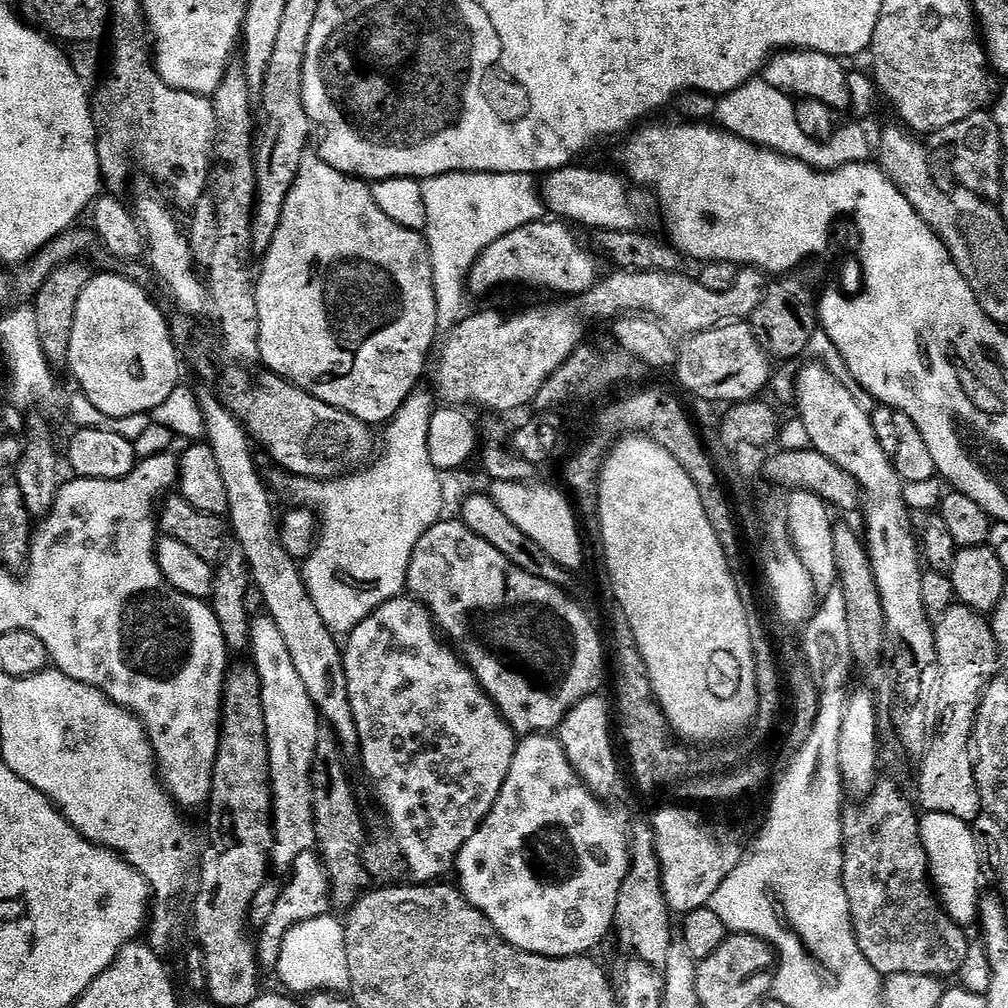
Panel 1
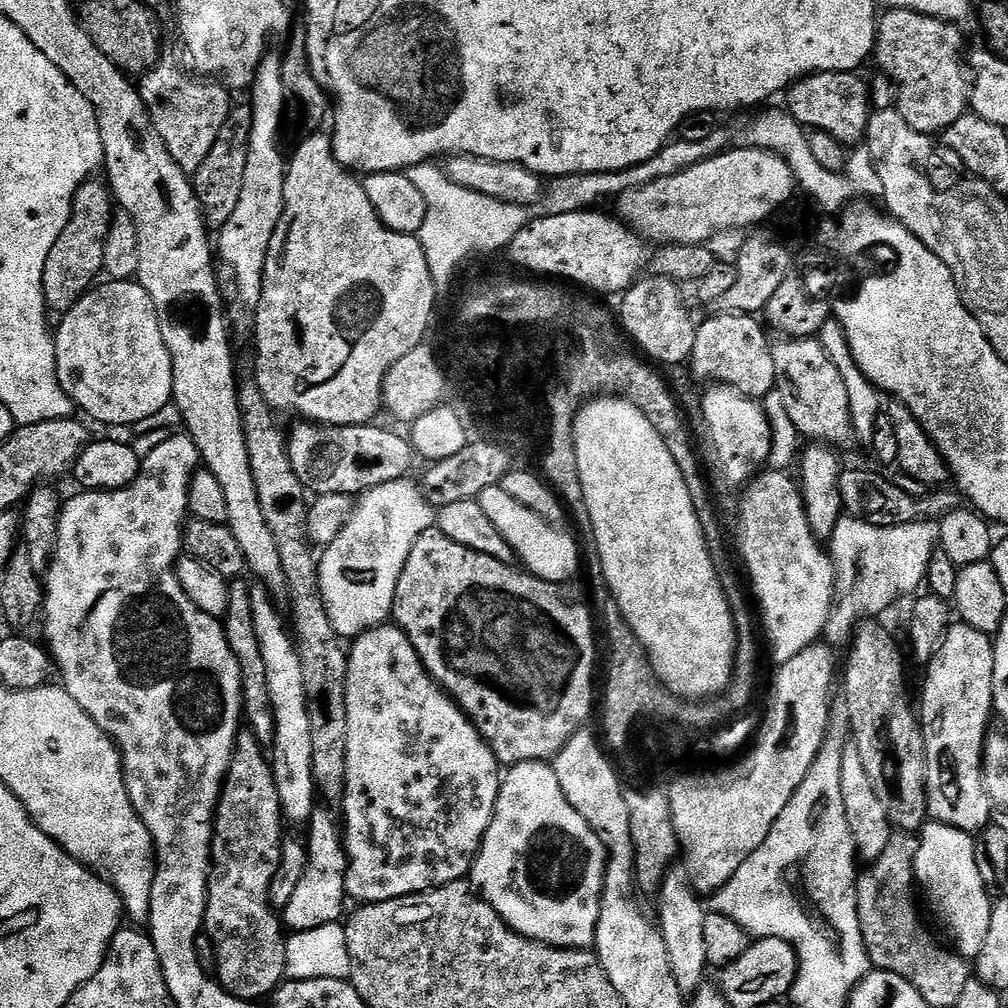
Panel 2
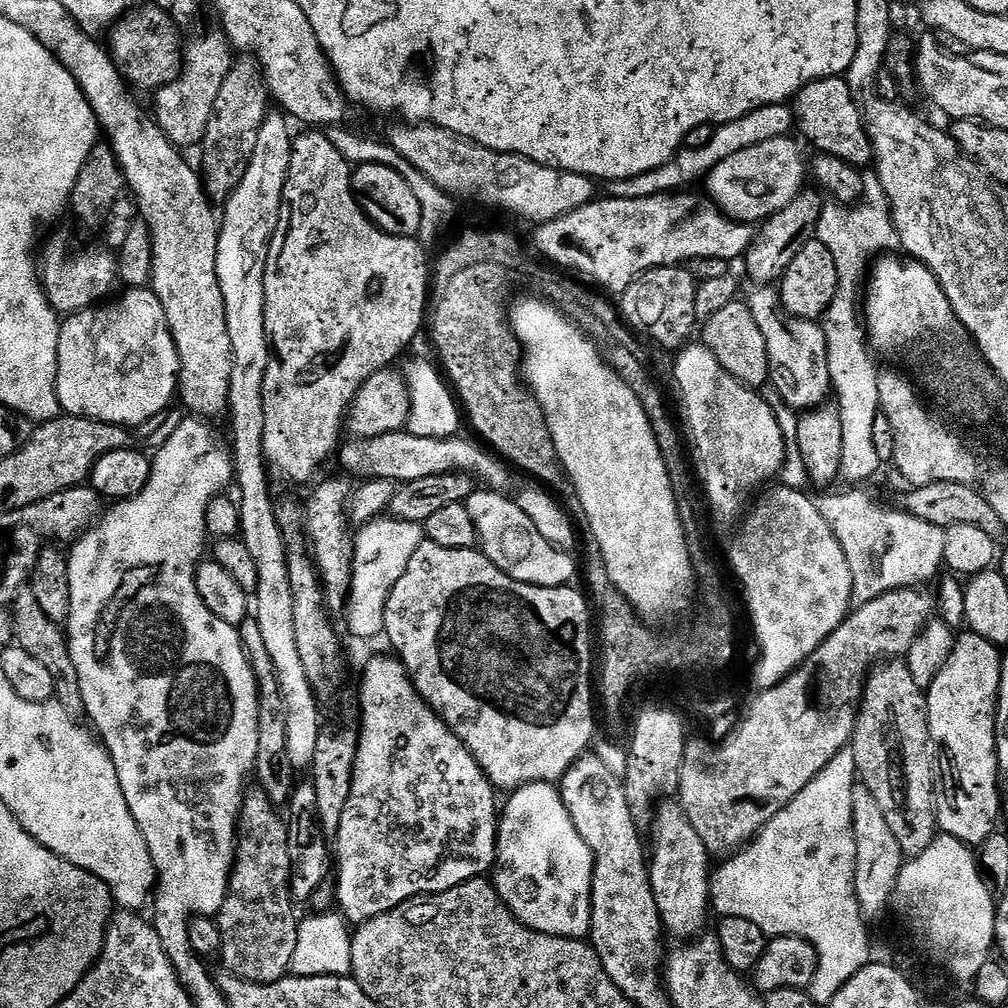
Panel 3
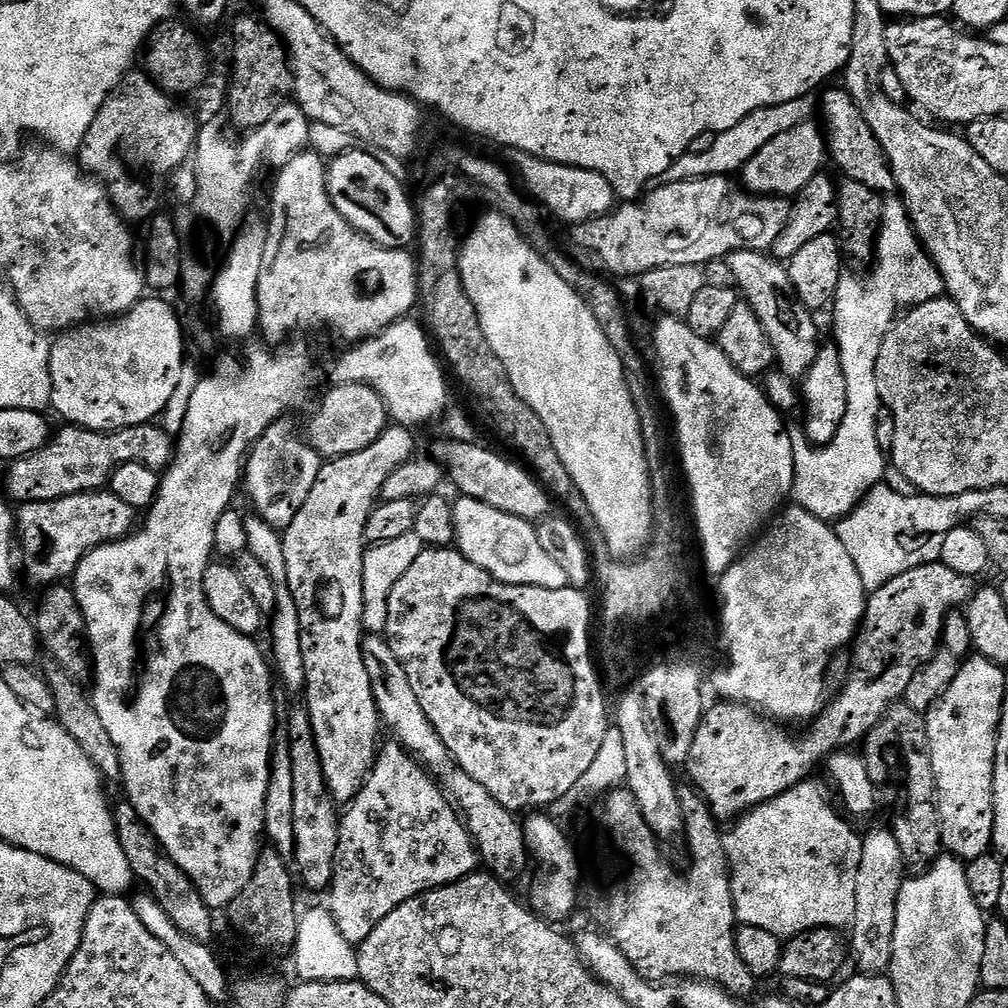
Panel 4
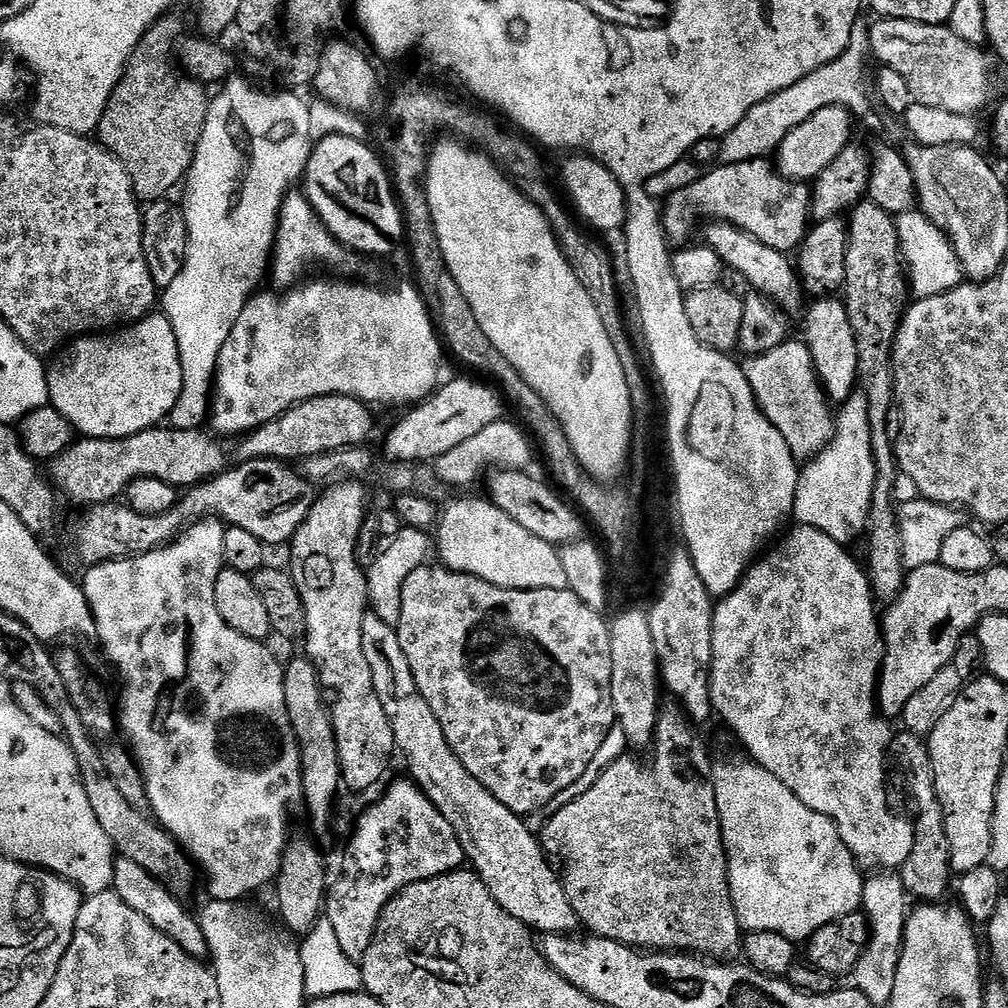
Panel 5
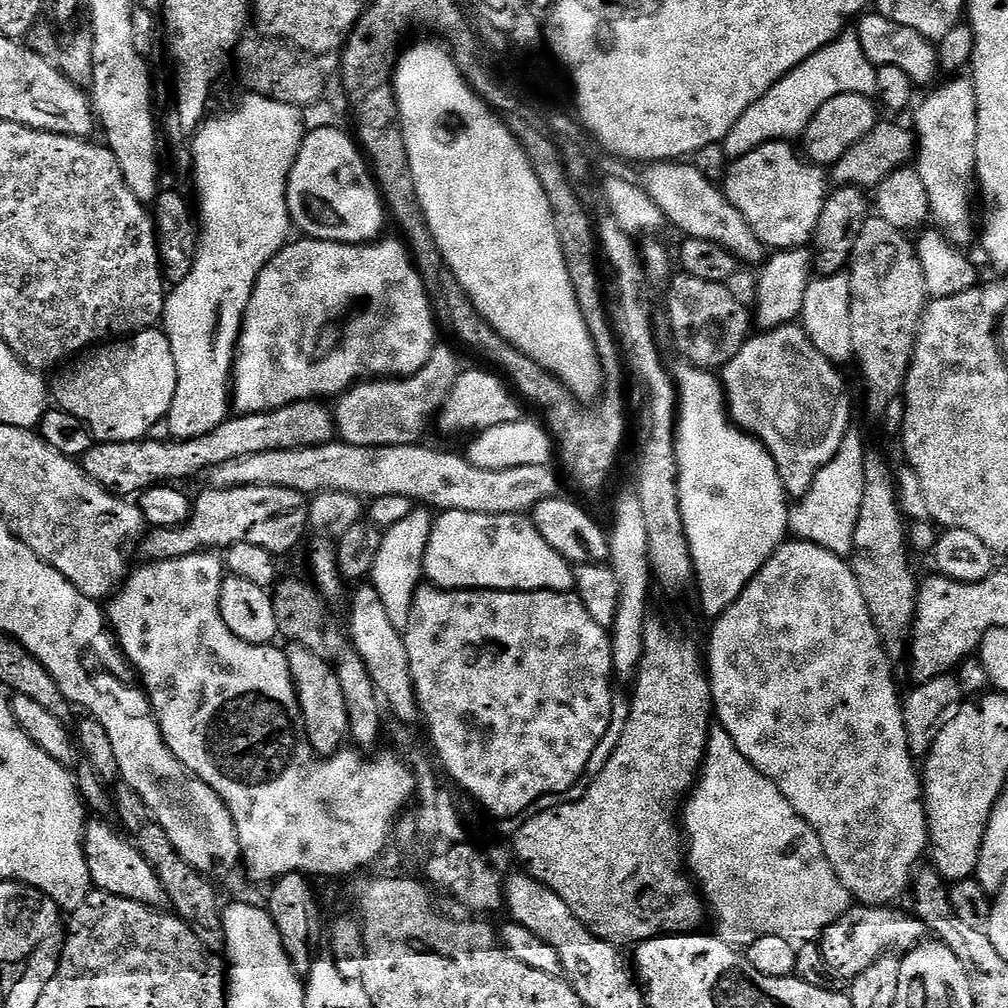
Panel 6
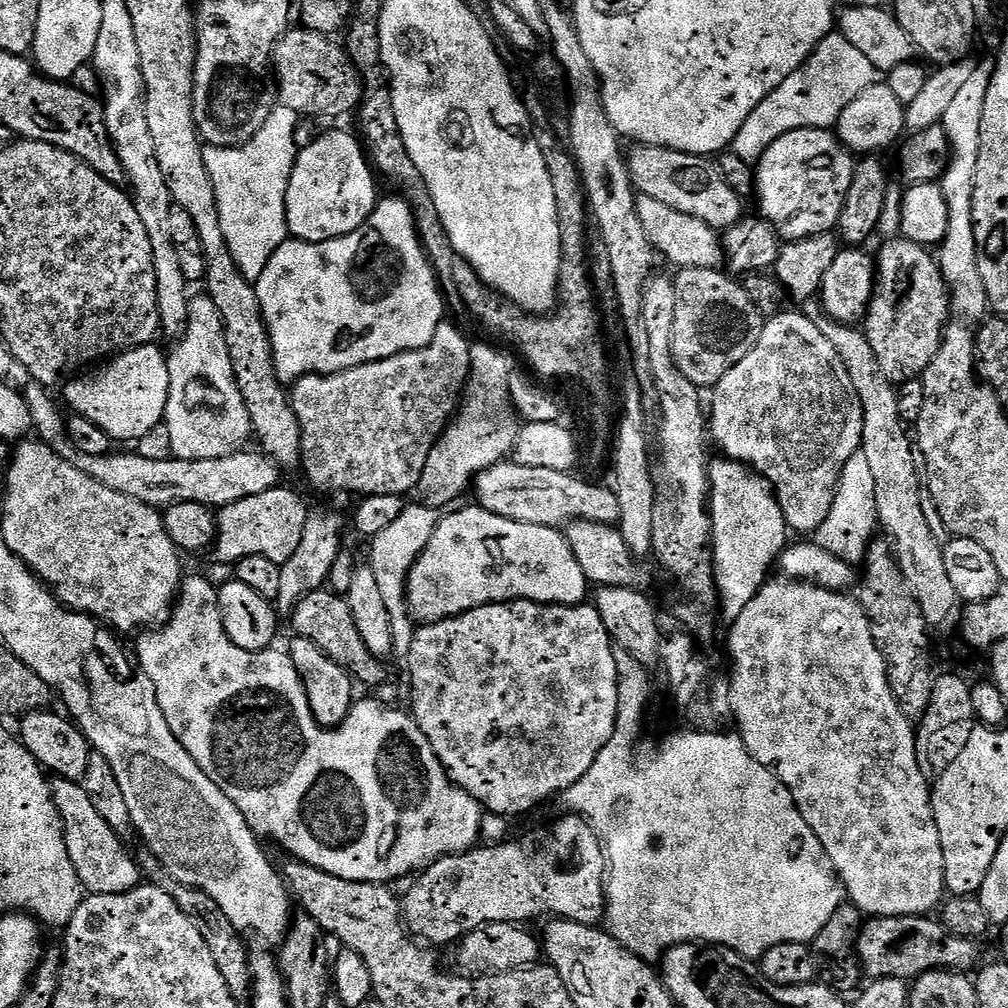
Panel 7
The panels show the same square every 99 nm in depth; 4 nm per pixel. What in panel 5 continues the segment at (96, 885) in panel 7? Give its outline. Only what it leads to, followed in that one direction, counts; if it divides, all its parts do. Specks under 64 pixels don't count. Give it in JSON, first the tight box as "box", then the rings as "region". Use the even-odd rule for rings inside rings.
{"box":[111,856,209,960],"region":[[[125,856],[117,859],[113,868],[111,891],[116,892],[118,898],[126,902],[126,906],[131,906],[132,909],[138,910],[138,914],[143,914],[150,921],[150,926],[154,926],[154,930],[162,930],[166,938],[174,938],[174,942],[178,942],[178,946],[182,946],[182,950],[186,950],[188,956],[193,956],[196,960],[204,960],[209,955],[206,934],[202,934],[199,919],[193,913],[191,916],[183,905],[185,903],[164,883],[153,878],[146,870],[142,870],[138,862],[130,862],[130,858]]]}

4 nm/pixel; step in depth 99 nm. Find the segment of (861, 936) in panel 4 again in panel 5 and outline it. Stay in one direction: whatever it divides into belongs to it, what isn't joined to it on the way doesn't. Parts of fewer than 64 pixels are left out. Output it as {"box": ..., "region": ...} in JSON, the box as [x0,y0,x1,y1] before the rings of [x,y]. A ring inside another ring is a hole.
{"box":[850,874,910,1006],"region":[[[872,874],[864,882],[862,911],[868,917],[868,946],[850,973],[851,987],[858,989],[874,1006],[891,1005],[894,978],[904,945],[904,927],[910,911],[910,897],[896,874]]]}

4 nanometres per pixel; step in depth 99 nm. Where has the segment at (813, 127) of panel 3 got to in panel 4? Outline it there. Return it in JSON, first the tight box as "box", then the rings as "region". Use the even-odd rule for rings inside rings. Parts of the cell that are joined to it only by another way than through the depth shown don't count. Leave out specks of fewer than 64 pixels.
{"box":[822,86,897,194],"region":[[[837,86],[824,96],[822,112],[824,120],[822,128],[826,133],[826,143],[830,153],[830,160],[844,171],[843,175],[854,182],[862,182],[862,186],[870,186],[870,190],[881,194],[895,193],[897,191],[896,179],[892,167],[884,156],[878,138],[870,130],[862,110],[854,102],[854,98],[843,87]]]}

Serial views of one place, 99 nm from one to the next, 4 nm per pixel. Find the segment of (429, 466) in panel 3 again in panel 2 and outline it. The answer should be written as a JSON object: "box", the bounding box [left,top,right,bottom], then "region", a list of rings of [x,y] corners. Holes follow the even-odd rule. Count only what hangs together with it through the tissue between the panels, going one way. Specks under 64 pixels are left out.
{"box":[287,422,414,498],"region":[[[296,422],[287,437],[288,454],[294,474],[317,497],[348,495],[353,498],[368,492],[374,486],[405,479],[412,468],[414,449],[407,439],[396,432],[375,428],[375,423],[334,426],[315,422]]]}

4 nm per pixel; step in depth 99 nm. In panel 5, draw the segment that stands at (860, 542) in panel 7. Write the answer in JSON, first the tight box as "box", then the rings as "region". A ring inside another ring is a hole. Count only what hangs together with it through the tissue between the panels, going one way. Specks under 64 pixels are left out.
{"box":[792,394,876,545],"region":[[[854,394],[845,404],[839,405],[836,432],[832,435],[832,441],[828,443],[827,448],[803,465],[796,491],[796,501],[792,507],[795,523],[805,524],[814,530],[822,530],[822,534],[830,534],[830,538],[834,538],[840,544],[851,545],[851,540],[859,532],[861,535],[868,527],[868,515],[872,509],[875,481],[876,463],[870,438],[870,410],[864,395]]]}

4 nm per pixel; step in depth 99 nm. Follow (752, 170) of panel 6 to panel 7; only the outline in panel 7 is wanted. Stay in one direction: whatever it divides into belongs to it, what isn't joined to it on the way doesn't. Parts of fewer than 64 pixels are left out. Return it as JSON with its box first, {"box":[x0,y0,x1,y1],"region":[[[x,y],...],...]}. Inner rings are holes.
{"box":[754,128,853,242],"region":[[[803,128],[790,130],[790,134],[782,134],[782,138],[778,138],[764,151],[754,168],[754,192],[756,188],[760,219],[765,220],[784,242],[832,232],[840,222],[846,190],[850,188],[852,181],[853,167],[853,153],[836,139],[835,131],[826,128]]]}

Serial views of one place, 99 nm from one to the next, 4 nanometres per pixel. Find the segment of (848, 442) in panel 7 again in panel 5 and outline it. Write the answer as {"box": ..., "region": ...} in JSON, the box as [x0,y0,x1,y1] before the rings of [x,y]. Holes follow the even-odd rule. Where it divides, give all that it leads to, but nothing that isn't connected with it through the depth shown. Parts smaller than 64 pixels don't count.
{"box":[742,338,836,462],"region":[[[789,338],[782,346],[770,350],[770,354],[745,359],[742,367],[762,414],[766,414],[778,434],[786,438],[786,446],[790,446],[792,457],[798,462],[807,462],[832,441],[832,435],[836,432],[836,416],[820,384],[808,345],[796,340]]]}

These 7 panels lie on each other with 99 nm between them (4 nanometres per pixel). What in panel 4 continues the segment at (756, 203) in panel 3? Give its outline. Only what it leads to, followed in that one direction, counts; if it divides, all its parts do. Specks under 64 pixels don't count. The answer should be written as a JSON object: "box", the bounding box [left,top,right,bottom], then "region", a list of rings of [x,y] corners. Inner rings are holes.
{"box":[742,122,828,198],"region":[[[816,122],[799,124],[794,126],[794,130],[786,130],[786,134],[778,134],[778,138],[773,138],[767,146],[762,146],[762,150],[758,150],[758,154],[754,154],[754,158],[750,158],[750,162],[746,162],[746,166],[742,170],[742,177],[744,176],[744,180],[742,179],[743,187],[754,196],[795,198],[815,176],[821,175],[823,168],[820,167],[823,166],[824,160],[826,164],[828,155],[826,136],[821,125]]]}

